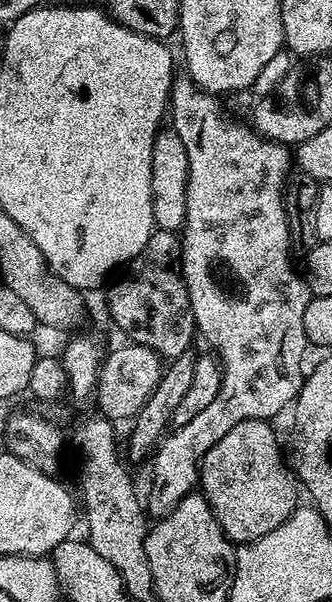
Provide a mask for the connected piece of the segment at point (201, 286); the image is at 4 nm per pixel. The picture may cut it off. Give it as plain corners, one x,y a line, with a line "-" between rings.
176,77
172,81
172,98
170,100
170,127
178,133
182,139
182,146
186,149
186,161
188,162
188,180
186,181
186,217
182,228
182,238
178,243
178,270
180,278
188,290
190,305
192,306
192,321
195,330
200,330
200,335
213,347
215,358
220,364
220,376
222,385
218,397
198,413
198,417
190,417
186,425
175,428
171,433
165,434
160,440
154,454
151,456
152,463
152,488
146,495
146,511
153,520
159,521
166,519
168,514
180,504
187,495
193,494
197,490
198,480
200,478
200,461
234,425
242,421
251,419
275,420
275,415
279,411
289,410
290,405
295,404
296,396
300,394
300,387
304,384
306,378
305,368
300,368
300,362
304,359
304,350
309,350
310,344
306,333
302,329
302,316
306,313
306,305
310,298
307,283
304,282
301,272
292,268
293,256
290,254
290,244
288,242
288,218
284,208
284,186
288,183
290,172
294,167
294,159
290,154
289,148
285,144
277,143
275,139
266,139
263,135
257,133
247,122
235,123
232,119
224,116
224,111
220,108
220,103
215,94
203,91
196,83
187,77

